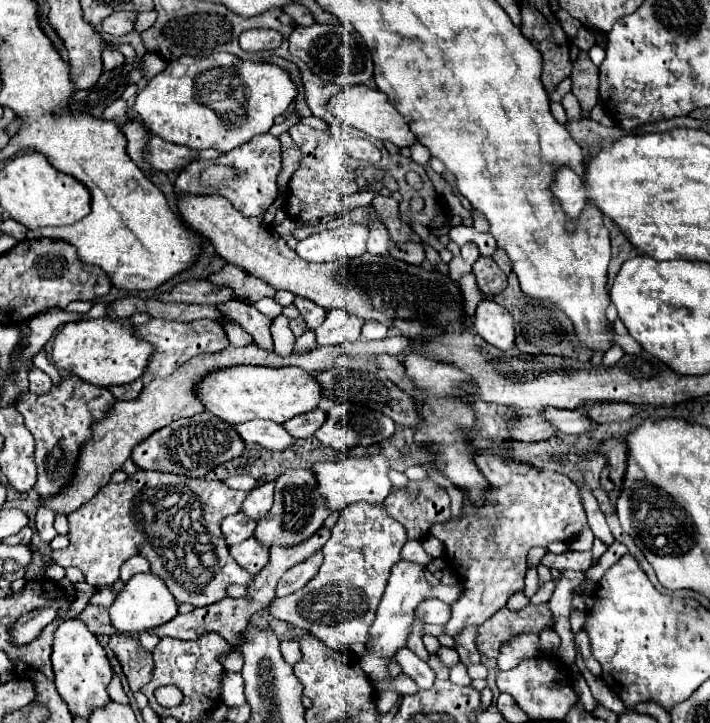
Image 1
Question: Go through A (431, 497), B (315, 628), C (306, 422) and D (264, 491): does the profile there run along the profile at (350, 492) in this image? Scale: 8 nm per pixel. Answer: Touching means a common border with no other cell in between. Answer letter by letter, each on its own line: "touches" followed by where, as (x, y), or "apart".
A: touches (387, 495)
B: touches (360, 502)
C: apart
D: apart

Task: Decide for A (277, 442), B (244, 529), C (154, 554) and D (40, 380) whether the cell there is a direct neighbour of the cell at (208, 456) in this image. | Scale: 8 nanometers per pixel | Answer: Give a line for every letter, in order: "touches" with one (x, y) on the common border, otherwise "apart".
A: touches (238, 434)
B: apart
C: touches (167, 472)
D: apart

